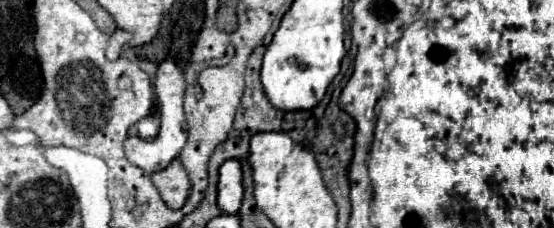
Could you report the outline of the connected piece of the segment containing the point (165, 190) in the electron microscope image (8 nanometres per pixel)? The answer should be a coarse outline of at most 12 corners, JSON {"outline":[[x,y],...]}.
{"outline":[[178,159],[152,173],[160,197],[170,209],[188,199],[190,181]]}

